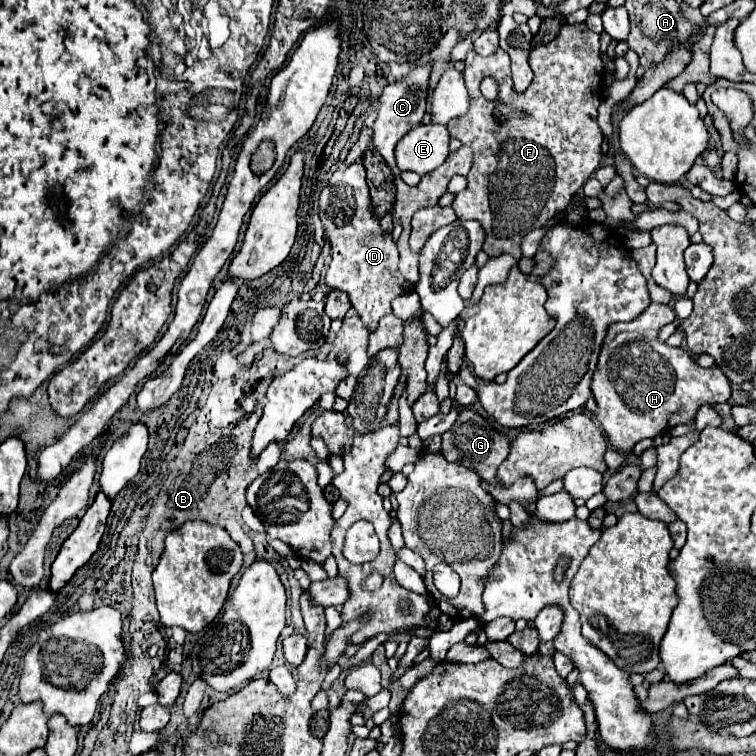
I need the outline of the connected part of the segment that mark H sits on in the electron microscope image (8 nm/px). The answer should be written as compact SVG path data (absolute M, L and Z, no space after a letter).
M651 304L643 314L639 314L633 322L615 322L609 326L607 336L601 346L597 370L593 372L591 390L597 400L597 422L605 430L605 436L609 444L621 452L631 452L631 448L643 440L653 438L659 432L673 428L677 424L689 422L695 418L695 412L701 404L713 404L713 402L727 402L731 388L727 376L717 368L701 368L691 356L679 356L677 348L669 348L667 344L661 344L657 340L659 328L673 322L675 312L671 306L665 304Z

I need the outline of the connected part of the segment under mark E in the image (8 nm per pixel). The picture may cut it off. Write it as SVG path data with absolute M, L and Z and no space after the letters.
M419 124L405 134L397 148L397 166L401 170L413 170L421 176L441 166L449 154L451 134L443 124Z

